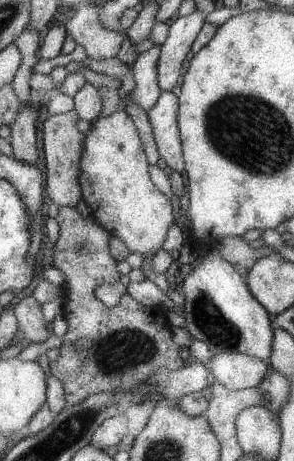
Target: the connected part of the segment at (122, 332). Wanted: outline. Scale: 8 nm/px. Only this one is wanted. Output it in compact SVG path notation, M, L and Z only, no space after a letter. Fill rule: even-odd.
M59 207L54 219L58 223L58 238L54 244L52 267L59 269L64 275L63 301L60 309L62 309L62 317L68 323L68 329L61 337L59 358L54 359L52 363L45 363L45 365L47 370L60 381L64 389L65 406L76 405L94 393L134 391L156 369L178 370L182 368L183 363L179 355L180 347L172 341L166 310L163 307L141 305L125 294L118 299L117 305L106 308L106 305L102 305L94 296L94 289L97 289L102 283L116 283L121 277L116 269L117 262L109 255L110 235L92 219L92 215L84 219L75 208ZM84 338L91 341L90 346L76 351L74 343L78 339Z

